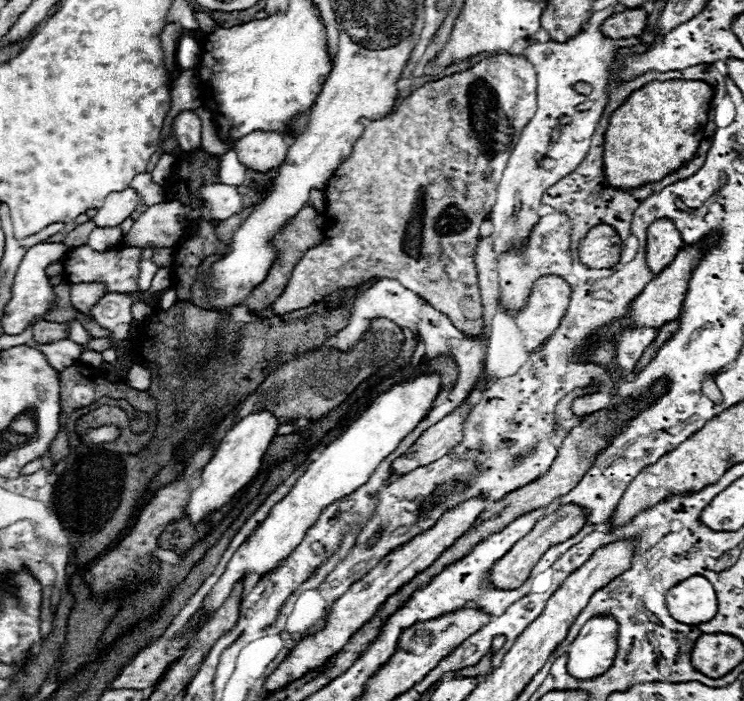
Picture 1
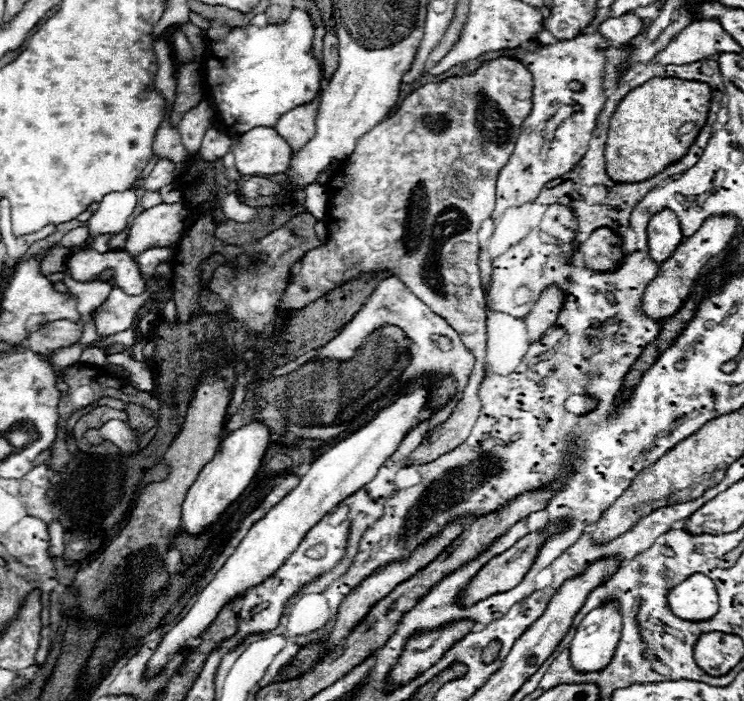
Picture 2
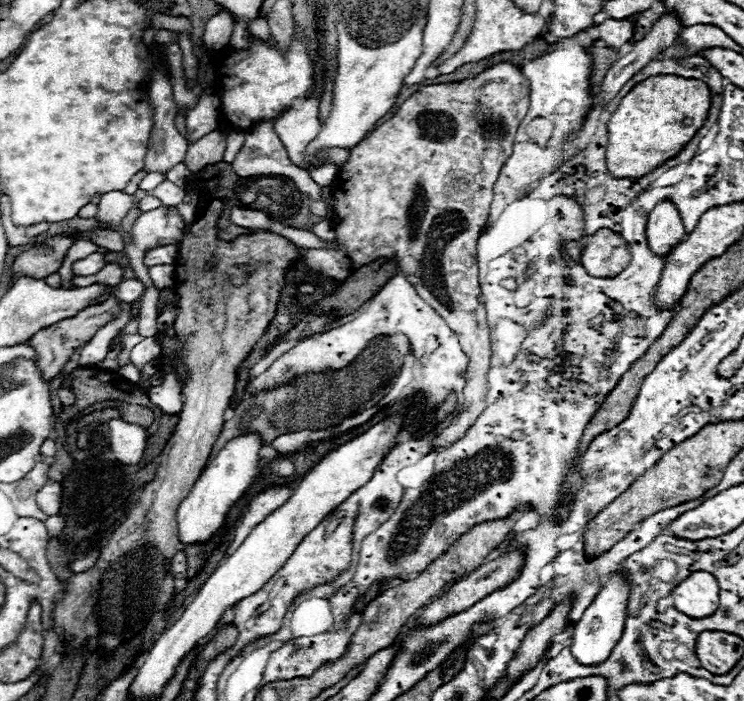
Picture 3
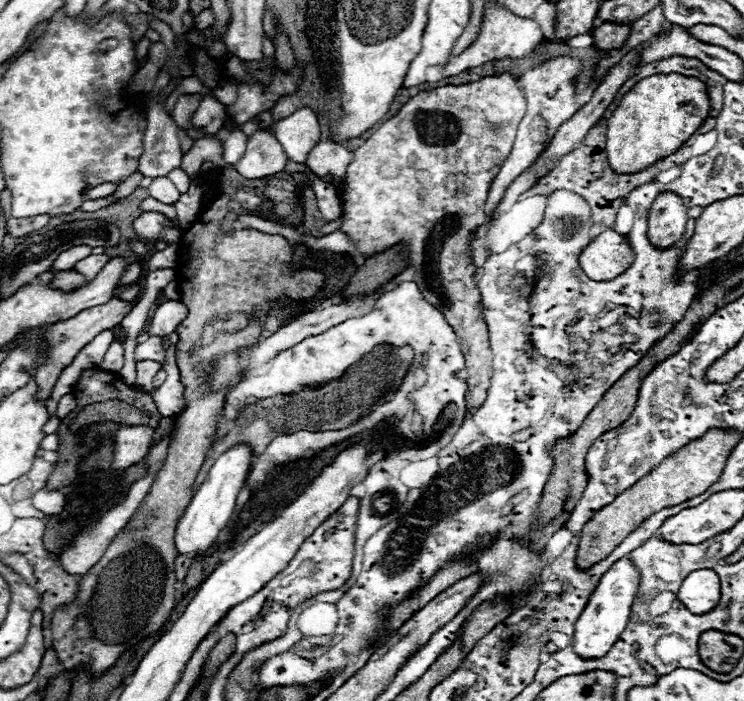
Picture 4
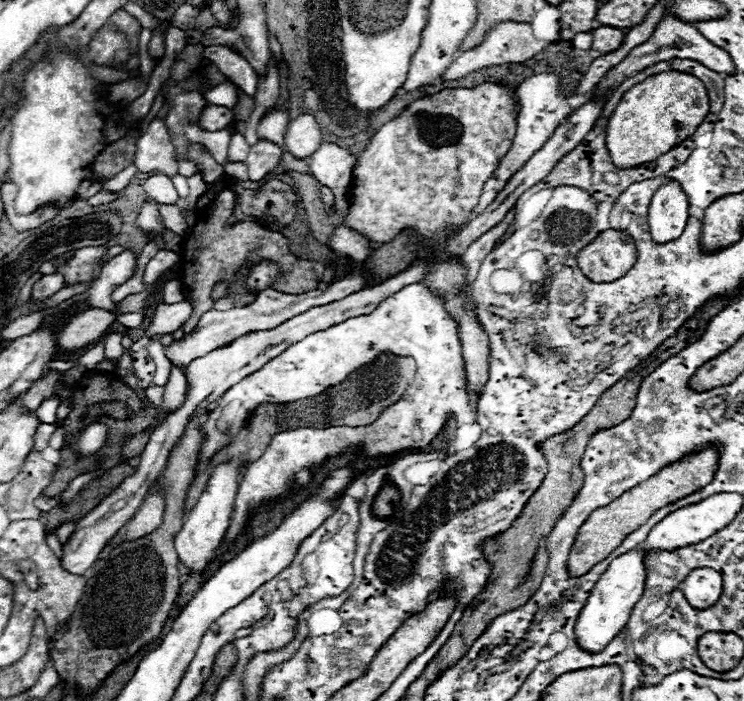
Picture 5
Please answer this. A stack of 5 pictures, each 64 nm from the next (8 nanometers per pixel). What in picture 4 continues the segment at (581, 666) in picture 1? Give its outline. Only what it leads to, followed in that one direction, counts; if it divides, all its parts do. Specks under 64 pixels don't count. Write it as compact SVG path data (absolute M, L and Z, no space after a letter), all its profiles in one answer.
M628 558L614 562L612 568L602 576L598 588L590 596L588 606L584 608L582 616L576 620L572 648L580 658L586 658L586 660L588 658L602 658L608 654L608 650L620 638L620 634L624 632L624 628L630 620L630 606L632 606L634 596L638 592L638 580L640 580L640 574Z

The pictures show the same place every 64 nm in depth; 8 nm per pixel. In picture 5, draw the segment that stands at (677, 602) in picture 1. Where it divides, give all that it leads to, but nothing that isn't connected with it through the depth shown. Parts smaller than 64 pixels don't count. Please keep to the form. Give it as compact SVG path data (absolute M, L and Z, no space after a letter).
M696 568L686 576L680 590L692 608L706 610L714 606L722 594L722 576L712 568Z

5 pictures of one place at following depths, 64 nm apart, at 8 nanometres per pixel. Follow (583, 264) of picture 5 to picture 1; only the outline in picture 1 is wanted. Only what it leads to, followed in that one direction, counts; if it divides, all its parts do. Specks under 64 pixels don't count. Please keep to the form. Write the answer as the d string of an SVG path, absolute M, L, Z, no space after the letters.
M598 224L588 230L580 242L580 262L588 268L614 268L620 260L622 240L618 232L608 224Z

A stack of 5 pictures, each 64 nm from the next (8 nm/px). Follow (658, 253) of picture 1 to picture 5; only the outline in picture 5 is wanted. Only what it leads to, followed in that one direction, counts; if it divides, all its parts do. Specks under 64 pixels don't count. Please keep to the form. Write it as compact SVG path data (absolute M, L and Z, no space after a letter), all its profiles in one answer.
M668 180L660 186L650 202L648 210L648 228L652 240L658 244L666 244L670 240L680 238L688 220L688 200L682 192L680 184Z

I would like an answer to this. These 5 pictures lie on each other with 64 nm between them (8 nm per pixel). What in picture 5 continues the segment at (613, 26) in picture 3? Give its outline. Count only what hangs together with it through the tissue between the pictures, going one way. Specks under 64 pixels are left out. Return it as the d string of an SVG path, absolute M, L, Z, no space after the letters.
M600 26L592 30L592 50L598 50L600 54L614 52L622 46L626 32L622 28L612 28L612 26Z

